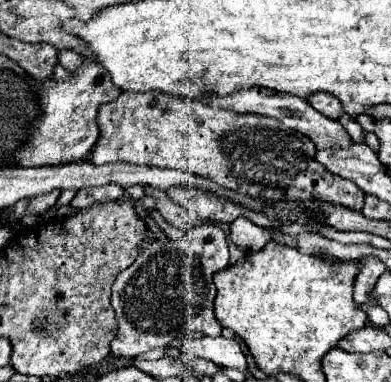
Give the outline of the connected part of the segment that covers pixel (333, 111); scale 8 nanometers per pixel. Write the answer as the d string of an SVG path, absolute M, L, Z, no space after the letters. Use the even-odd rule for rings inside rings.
M314 92L312 96L308 96L308 102L322 114L326 114L328 118L338 120L342 114L342 104L338 98L330 96L328 92Z

